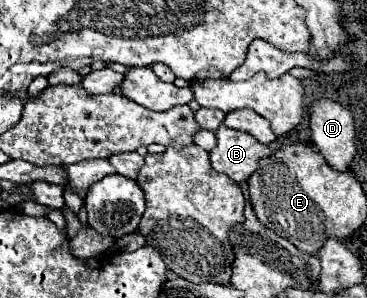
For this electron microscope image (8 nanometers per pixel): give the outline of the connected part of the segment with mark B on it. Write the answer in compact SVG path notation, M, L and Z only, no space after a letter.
M226 126L214 130L216 146L210 152L210 162L216 172L224 172L234 182L244 182L258 168L258 160L270 156L270 148L254 136Z

